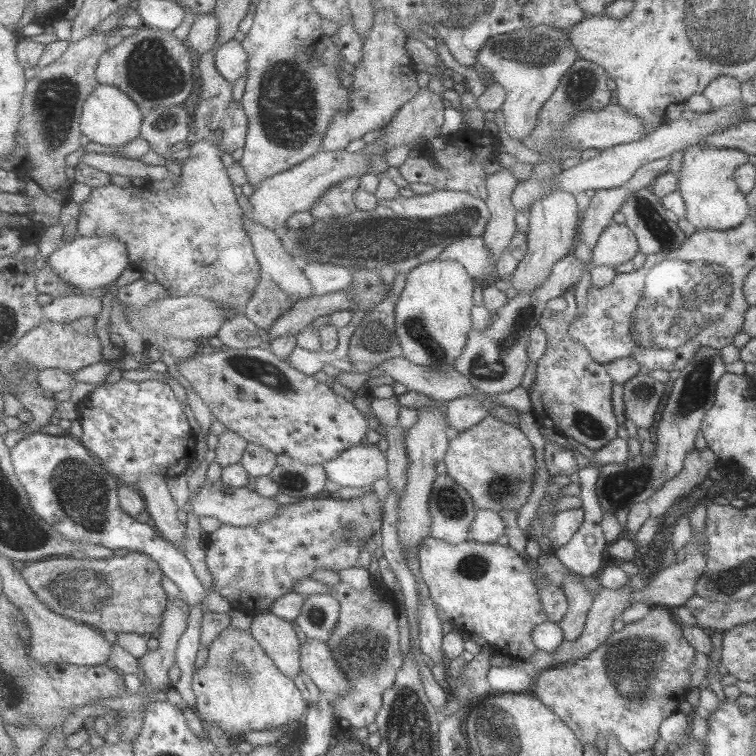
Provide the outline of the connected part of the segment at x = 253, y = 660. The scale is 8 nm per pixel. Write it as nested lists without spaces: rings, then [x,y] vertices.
[[[231,627],[211,645],[206,664],[196,670],[194,688],[198,696],[195,712],[200,726],[216,725],[238,741],[252,731],[280,730],[305,720],[311,703],[302,690],[277,664],[251,632]]]

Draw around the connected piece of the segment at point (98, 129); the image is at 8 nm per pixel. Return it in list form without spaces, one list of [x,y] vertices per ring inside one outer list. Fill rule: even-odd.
[[[100,84],[87,100],[81,127],[86,139],[104,146],[125,148],[143,135],[144,118],[146,118],[144,113],[141,105],[120,87]]]

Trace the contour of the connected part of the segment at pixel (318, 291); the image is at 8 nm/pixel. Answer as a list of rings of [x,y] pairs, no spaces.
[[[314,261],[305,270],[314,285],[315,296],[326,296],[350,289],[356,282],[352,269],[336,264]]]

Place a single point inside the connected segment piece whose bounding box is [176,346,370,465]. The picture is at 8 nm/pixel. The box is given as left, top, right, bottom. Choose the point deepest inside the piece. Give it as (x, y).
(265, 399)

